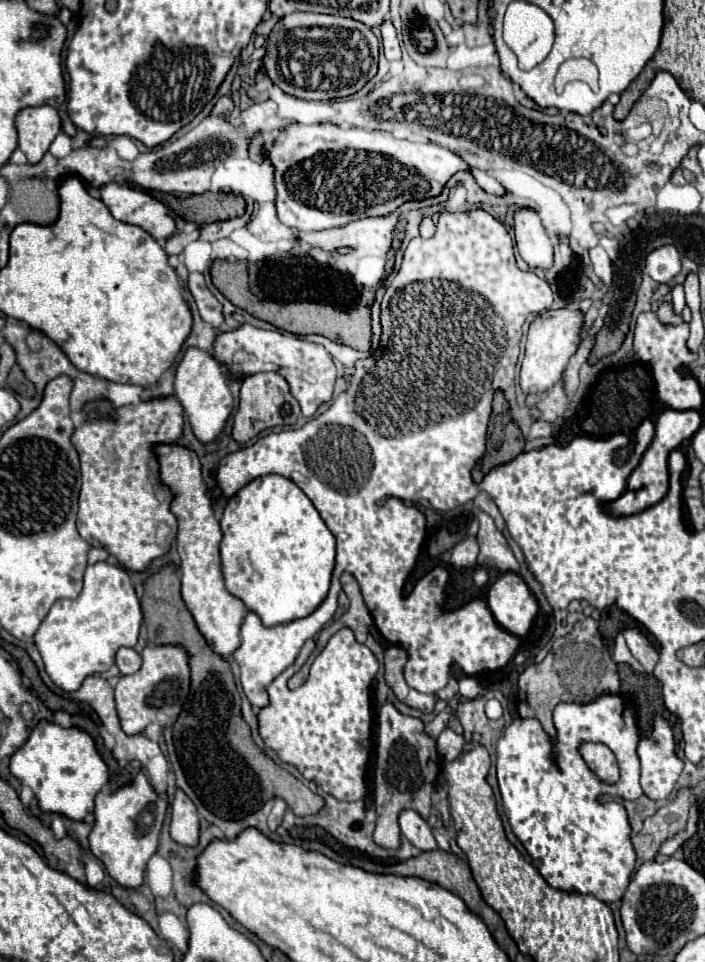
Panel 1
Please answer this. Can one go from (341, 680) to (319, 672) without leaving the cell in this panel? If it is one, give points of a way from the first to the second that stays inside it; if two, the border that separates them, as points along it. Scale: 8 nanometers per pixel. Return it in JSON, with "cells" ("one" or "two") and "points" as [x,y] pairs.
{"cells":"one","points":[[330,677]]}

